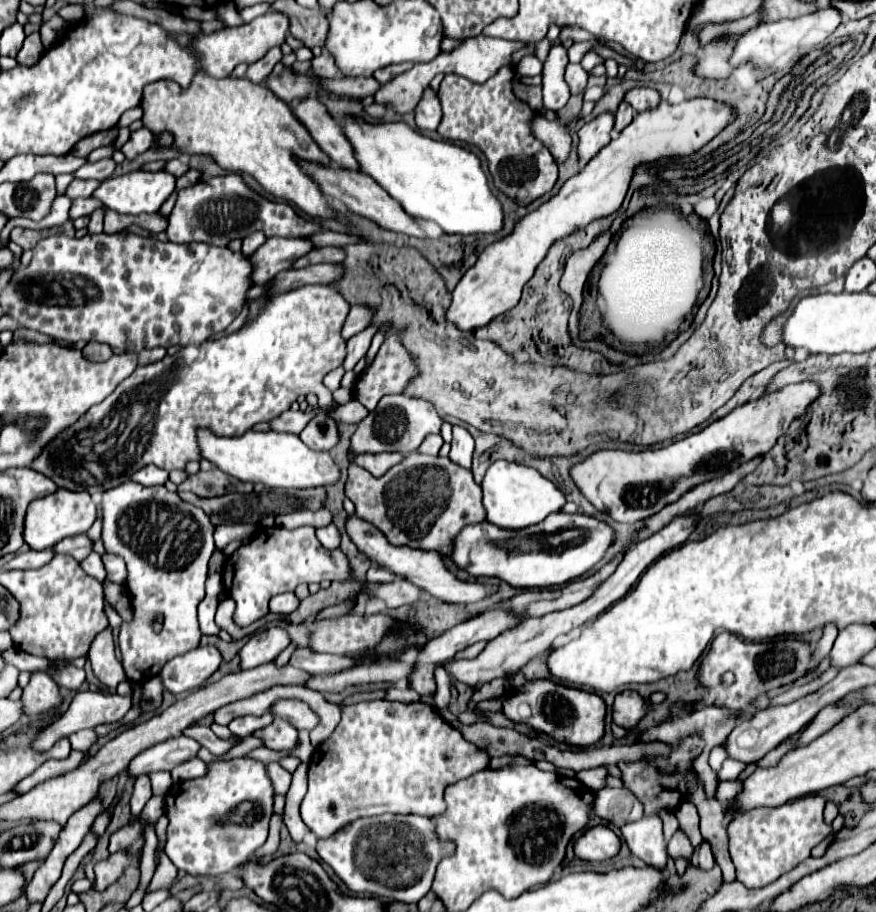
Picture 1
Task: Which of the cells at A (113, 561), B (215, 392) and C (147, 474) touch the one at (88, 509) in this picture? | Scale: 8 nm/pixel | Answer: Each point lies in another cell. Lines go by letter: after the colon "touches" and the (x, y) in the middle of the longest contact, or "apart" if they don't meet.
A: apart
B: touches (77, 491)
C: apart

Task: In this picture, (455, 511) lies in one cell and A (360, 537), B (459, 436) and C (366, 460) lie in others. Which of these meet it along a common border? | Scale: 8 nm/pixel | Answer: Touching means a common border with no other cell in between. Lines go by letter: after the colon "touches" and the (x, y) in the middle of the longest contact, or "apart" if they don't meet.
A: touches (390, 541)
B: touches (458, 463)
C: touches (372, 473)

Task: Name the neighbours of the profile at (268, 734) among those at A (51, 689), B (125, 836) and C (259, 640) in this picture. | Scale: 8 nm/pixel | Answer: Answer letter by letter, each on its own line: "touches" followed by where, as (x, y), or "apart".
A: apart
B: apart
C: apart

